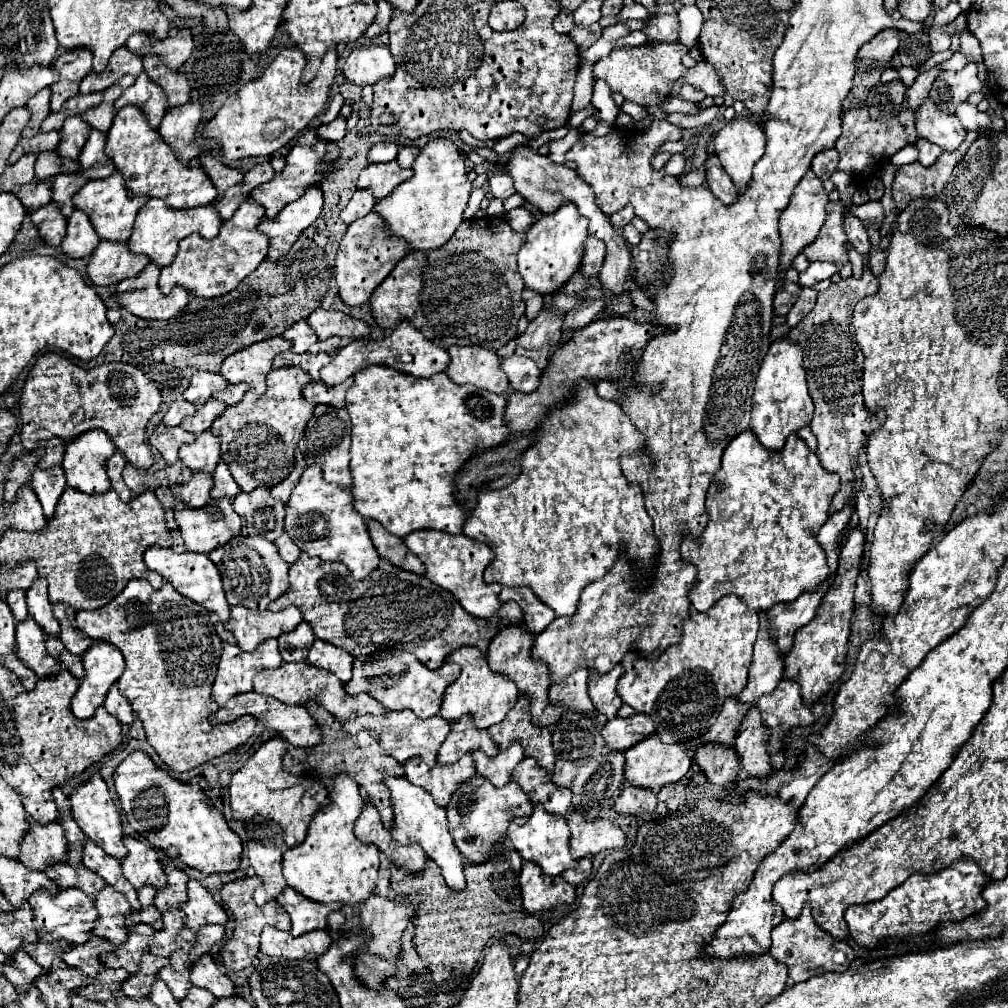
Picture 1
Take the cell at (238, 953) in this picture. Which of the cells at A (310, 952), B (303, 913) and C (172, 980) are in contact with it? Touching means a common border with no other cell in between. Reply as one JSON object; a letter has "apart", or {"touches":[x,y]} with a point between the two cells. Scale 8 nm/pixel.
{"A":{"touches":[263,929]},"B":{"touches":[286,913]},"C":"apart"}

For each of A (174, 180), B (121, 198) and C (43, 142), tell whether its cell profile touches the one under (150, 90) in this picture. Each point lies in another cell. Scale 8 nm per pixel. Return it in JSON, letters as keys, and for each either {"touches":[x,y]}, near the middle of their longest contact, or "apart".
{"A":{"touches":[140,111]},"B":"apart","C":"apart"}

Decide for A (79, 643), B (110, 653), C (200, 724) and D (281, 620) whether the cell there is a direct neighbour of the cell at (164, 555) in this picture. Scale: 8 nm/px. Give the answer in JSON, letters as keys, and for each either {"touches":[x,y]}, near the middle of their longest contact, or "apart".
{"A":"apart","B":"apart","C":{"touches":[187,598]},"D":{"touches":[229,615]}}

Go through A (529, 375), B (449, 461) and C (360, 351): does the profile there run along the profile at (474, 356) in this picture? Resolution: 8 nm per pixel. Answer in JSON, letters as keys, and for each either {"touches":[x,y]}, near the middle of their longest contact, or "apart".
{"A":{"touches":[506,375]},"B":{"touches":[473,385]},"C":{"touches":[449,359]}}

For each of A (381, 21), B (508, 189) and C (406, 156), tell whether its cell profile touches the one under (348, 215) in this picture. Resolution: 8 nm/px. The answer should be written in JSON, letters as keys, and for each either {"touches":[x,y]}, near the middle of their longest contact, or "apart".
{"A":"apart","B":"apart","C":"apart"}

